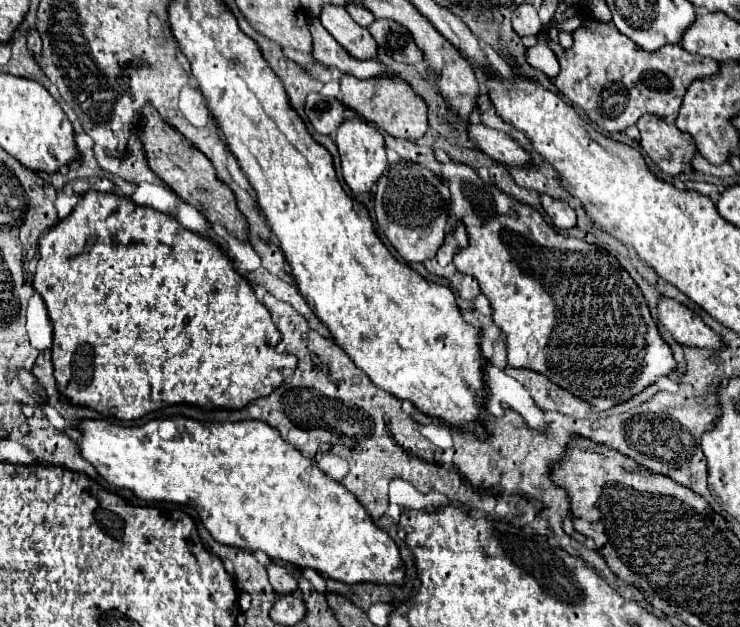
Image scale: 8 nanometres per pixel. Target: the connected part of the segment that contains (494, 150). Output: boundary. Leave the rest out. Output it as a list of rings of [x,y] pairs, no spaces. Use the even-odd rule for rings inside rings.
[[[470,124],[468,136],[478,144],[478,148],[488,154],[492,160],[506,164],[506,166],[518,166],[522,160],[522,148],[504,132],[492,130],[484,124]]]

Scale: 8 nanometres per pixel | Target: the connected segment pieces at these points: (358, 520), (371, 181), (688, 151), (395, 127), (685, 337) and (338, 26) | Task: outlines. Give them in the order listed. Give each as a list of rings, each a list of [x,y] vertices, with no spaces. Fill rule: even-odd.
[[[178,416],[174,421],[160,418],[158,424],[152,420],[146,426],[124,428],[106,420],[84,420],[80,424],[80,454],[106,482],[132,490],[140,500],[192,506],[204,528],[220,544],[250,552],[260,550],[266,552],[270,560],[282,560],[296,568],[312,568],[322,576],[340,580],[348,586],[360,582],[404,586],[406,566],[394,540],[372,522],[354,494],[326,476],[314,460],[302,456],[300,450],[282,440],[278,430],[266,422],[244,420],[202,424]]]
[[[348,118],[338,126],[338,130],[334,134],[334,142],[338,146],[338,154],[340,154],[340,162],[342,162],[342,176],[344,176],[344,182],[348,184],[348,188],[354,194],[370,192],[372,186],[376,184],[376,180],[380,178],[380,174],[384,172],[384,168],[388,166],[382,134],[360,118]]]
[[[646,114],[638,120],[636,126],[642,134],[640,146],[650,156],[650,160],[666,174],[680,174],[696,154],[694,140],[688,134],[676,130],[674,124],[662,122],[658,116]]]
[[[344,74],[340,80],[342,94],[344,94],[344,104],[356,112],[356,116],[376,124],[380,130],[388,132],[394,138],[404,138],[404,140],[418,140],[426,134],[428,130],[428,116],[426,116],[426,104],[424,100],[408,86],[406,80],[402,78],[368,78],[360,80],[350,74]]]
[[[662,298],[658,304],[658,322],[662,322],[672,336],[684,344],[684,346],[696,346],[696,348],[710,348],[720,350],[724,346],[724,340],[720,334],[716,334],[710,326],[704,324],[704,320],[684,304],[678,304],[676,300]]]
[[[322,6],[320,10],[322,26],[334,36],[338,44],[342,44],[350,56],[358,60],[370,60],[376,56],[376,42],[370,32],[358,26],[344,6]]]

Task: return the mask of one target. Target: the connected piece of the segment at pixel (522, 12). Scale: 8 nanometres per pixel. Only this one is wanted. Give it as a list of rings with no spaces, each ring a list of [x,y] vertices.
[[[520,4],[512,14],[512,28],[518,36],[538,34],[540,32],[540,20],[538,12],[532,4]]]

